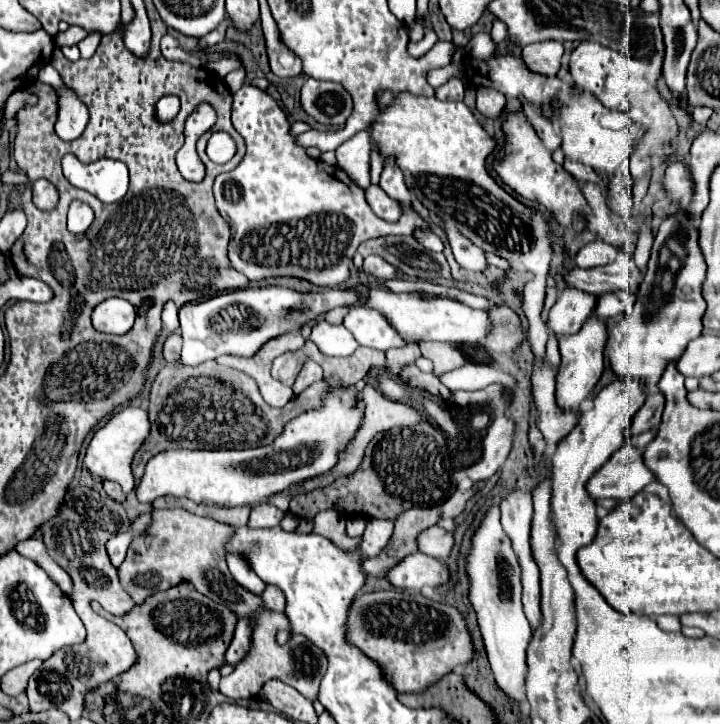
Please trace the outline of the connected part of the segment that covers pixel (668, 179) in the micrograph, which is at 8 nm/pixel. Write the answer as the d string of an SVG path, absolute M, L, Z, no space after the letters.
M670 162L666 176L664 176L664 186L668 194L682 206L686 206L692 198L692 182L690 182L690 170L688 166L680 162Z

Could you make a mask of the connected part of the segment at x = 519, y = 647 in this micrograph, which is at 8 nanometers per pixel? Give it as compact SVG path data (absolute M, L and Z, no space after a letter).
M496 504L488 508L472 536L472 548L466 558L466 574L468 600L478 618L496 684L512 702L522 704L526 700L526 652L530 646L532 630L522 610L522 566L512 548L512 540L502 528L500 506Z

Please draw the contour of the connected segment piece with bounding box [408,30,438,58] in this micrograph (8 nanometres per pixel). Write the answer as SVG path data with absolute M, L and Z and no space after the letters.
M428 30L428 34L420 40L420 42L410 42L408 44L408 54L414 58L420 58L422 54L426 54L434 44L438 42L438 34L434 30Z

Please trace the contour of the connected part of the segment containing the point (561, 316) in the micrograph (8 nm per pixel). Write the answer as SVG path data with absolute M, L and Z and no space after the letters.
M566 288L548 312L548 330L554 332L558 338L566 334L576 334L592 316L594 304L596 296Z

